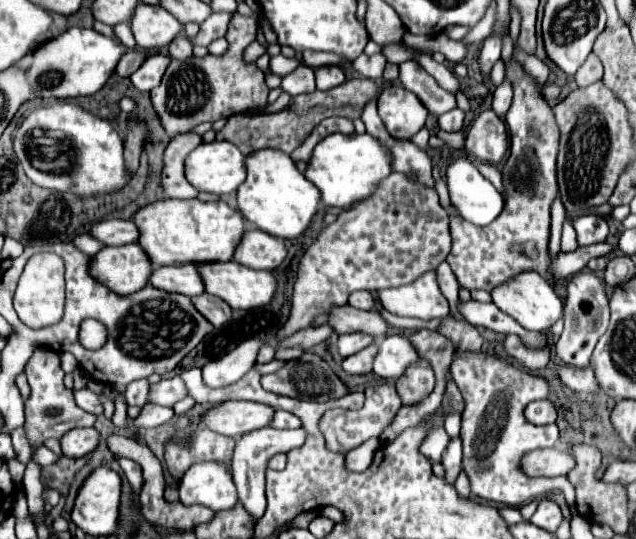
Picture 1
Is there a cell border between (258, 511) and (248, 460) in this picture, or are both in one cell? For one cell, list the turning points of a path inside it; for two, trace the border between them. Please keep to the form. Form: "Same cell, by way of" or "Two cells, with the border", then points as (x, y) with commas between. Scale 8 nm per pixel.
Same cell, by way of (251, 466)

